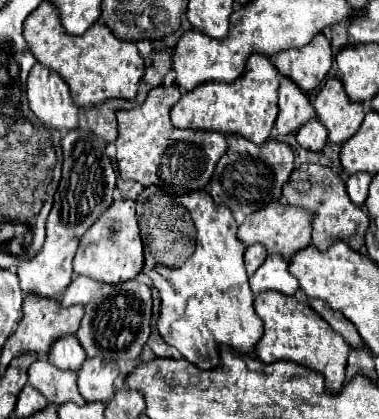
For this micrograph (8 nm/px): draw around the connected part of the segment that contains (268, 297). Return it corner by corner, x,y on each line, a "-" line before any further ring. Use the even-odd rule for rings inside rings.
260,292
254,298
254,310
258,318
264,322
264,336
256,346
258,360
262,360
264,364
290,360
324,374
326,390
338,392
342,388
350,346
340,334
336,334
328,326
326,320
312,312
308,304
298,302
294,296
284,296
278,292

